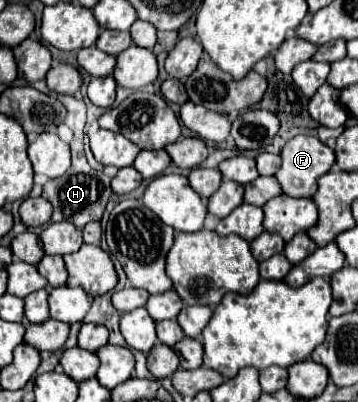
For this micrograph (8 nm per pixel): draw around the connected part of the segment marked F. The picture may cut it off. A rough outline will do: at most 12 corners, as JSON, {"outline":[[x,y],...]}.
{"outline":[[296,135],[280,151],[276,179],[290,197],[312,197],[334,165],[318,137]]}

